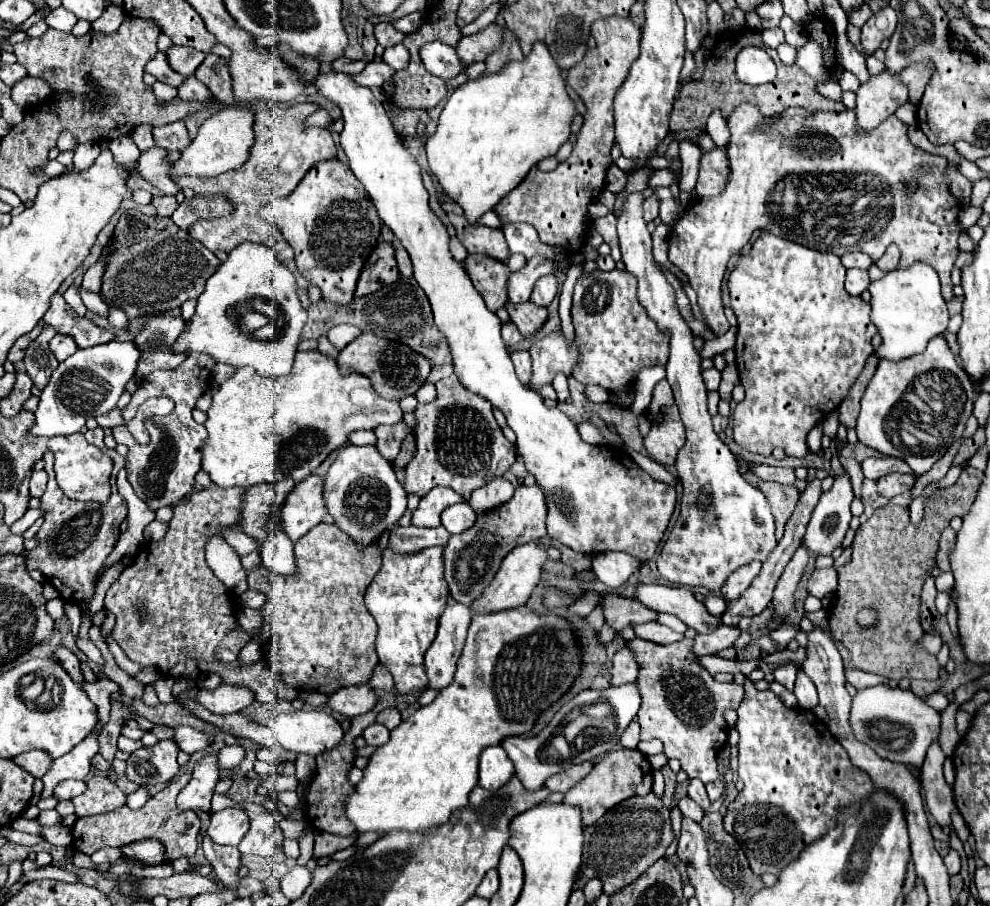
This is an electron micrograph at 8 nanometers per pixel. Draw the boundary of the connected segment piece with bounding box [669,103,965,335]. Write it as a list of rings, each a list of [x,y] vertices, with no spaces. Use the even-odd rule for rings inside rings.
[[[743,103],[733,111],[729,117],[731,143],[727,147],[731,179],[725,191],[717,197],[701,197],[695,201],[675,223],[669,237],[669,261],[689,277],[689,285],[697,291],[699,307],[715,335],[723,335],[729,329],[721,303],[721,281],[727,261],[749,241],[755,229],[767,229],[781,239],[815,251],[829,251],[837,257],[849,251],[863,251],[873,261],[877,261],[885,249],[895,243],[901,251],[897,269],[909,269],[913,263],[927,263],[941,279],[943,299],[951,301],[955,297],[951,269],[959,255],[957,239],[965,233],[965,227],[959,223],[959,211],[963,205],[953,197],[945,179],[945,157],[929,155],[911,145],[907,139],[907,125],[895,115],[883,121],[875,131],[871,131],[871,135],[855,135],[855,113],[851,109],[841,113],[787,109],[783,115],[767,121],[759,121],[759,115],[757,107],[749,103]],[[913,181],[917,185],[909,191],[907,183]]]

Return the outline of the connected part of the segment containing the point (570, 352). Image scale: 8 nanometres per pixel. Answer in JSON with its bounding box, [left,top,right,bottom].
[531,331,577,383]

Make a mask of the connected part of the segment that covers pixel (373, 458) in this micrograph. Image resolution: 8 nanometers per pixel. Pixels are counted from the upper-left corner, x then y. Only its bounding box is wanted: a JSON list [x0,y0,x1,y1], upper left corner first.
[325,445,407,547]

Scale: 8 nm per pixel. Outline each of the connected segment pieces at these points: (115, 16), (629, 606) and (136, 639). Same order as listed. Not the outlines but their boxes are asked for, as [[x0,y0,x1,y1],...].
[[91,5,125,35],[601,593,657,631],[105,485,299,701]]

